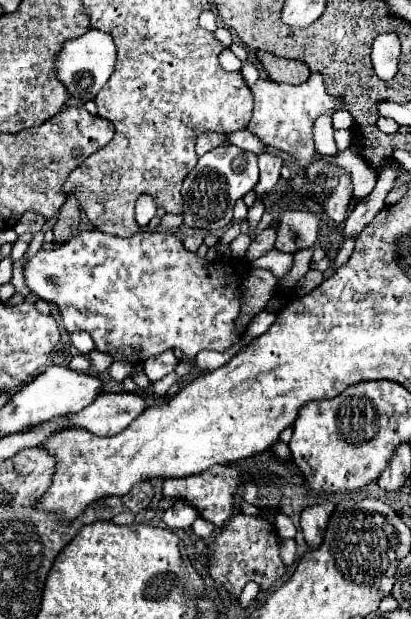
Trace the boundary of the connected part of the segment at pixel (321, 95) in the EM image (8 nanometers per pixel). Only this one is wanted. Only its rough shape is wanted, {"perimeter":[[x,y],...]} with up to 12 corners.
{"perimeter":[[320,74],[300,86],[259,78],[248,128],[268,146],[316,154],[312,124],[343,101]]}

